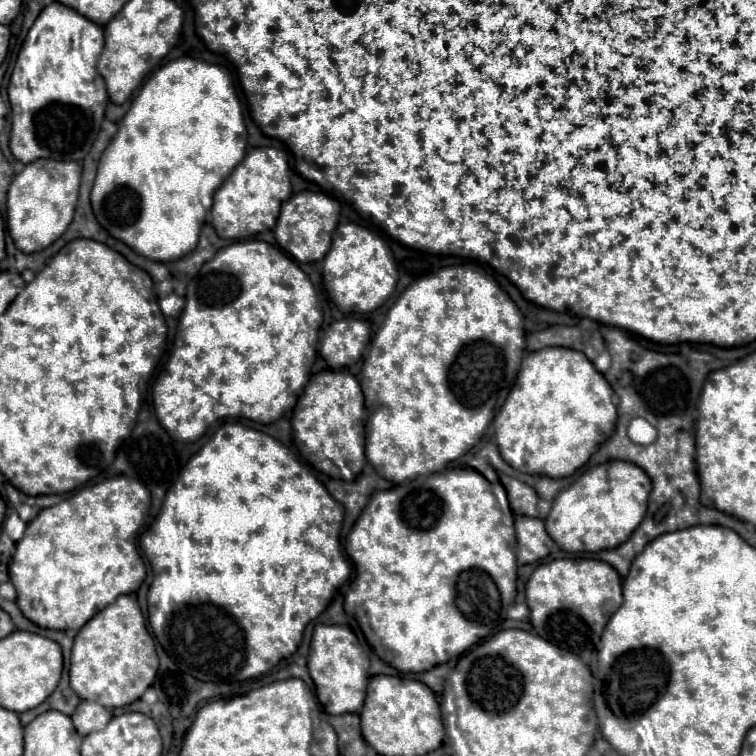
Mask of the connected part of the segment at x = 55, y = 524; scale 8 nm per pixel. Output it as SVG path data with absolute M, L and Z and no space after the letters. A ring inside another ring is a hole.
M118 475L97 485L87 485L75 491L61 503L43 509L33 521L29 521L25 537L17 541L17 551L9 565L9 579L17 589L17 605L21 613L39 627L45 629L81 629L97 611L111 605L119 595L135 593L147 571L133 541L143 521L143 509L149 509L149 489L127 477Z

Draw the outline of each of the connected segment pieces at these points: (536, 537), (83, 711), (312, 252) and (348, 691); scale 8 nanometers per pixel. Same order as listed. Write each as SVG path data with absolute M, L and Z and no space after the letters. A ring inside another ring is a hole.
M515 517L517 531L517 563L533 563L549 555L553 539L545 531L545 523L537 517Z
M81 701L71 719L73 719L73 725L75 725L77 733L87 735L91 731L103 729L109 723L111 717L113 717L111 711L105 709L103 705L95 703L95 701Z
M301 191L301 193L295 193L291 199L283 201L281 215L275 225L275 239L291 257L295 257L297 262L319 261L329 250L331 233L335 231L338 222L339 205L333 197L313 193L313 191Z
M317 625L313 631L309 661L311 679L317 689L317 699L329 715L359 713L363 707L363 697L369 681L369 657L361 649L355 633L345 625Z

